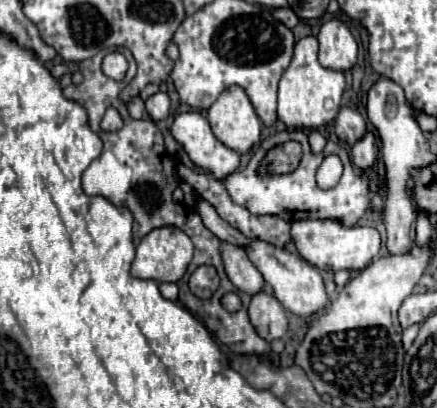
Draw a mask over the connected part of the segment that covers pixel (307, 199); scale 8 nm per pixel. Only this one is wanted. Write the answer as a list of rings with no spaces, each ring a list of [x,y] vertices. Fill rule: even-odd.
[[[293,130],[293,132],[279,132],[271,138],[267,138],[259,150],[253,154],[253,158],[249,160],[249,166],[237,174],[231,174],[229,178],[225,178],[225,188],[231,196],[231,200],[243,208],[247,208],[251,214],[279,214],[285,220],[293,218],[329,218],[329,220],[339,220],[343,226],[355,226],[357,220],[363,216],[365,208],[369,206],[369,180],[365,176],[357,176],[355,166],[349,162],[347,152],[335,144],[335,142],[327,142],[325,150],[321,154],[311,154],[309,150],[309,142],[307,142],[307,134],[303,130]],[[289,140],[295,140],[301,144],[303,148],[303,158],[299,162],[299,166],[291,172],[291,174],[283,174],[283,176],[259,176],[257,168],[261,164],[261,158],[273,150],[279,144],[285,144]],[[329,154],[337,154],[343,162],[343,176],[339,180],[339,184],[333,190],[321,190],[315,182],[315,172],[321,164],[321,160]]]

